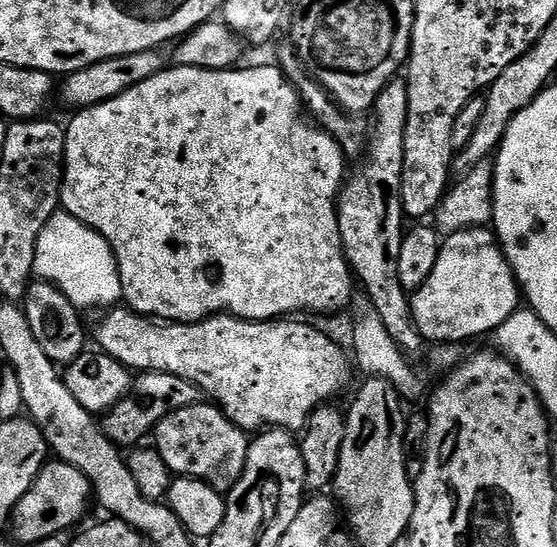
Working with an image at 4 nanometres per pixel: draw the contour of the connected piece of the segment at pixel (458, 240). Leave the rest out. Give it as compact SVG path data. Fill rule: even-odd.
M474 226L455 232L441 242L434 273L411 296L410 314L421 340L432 345L464 345L467 339L491 336L521 303L520 284L495 234L487 226Z

